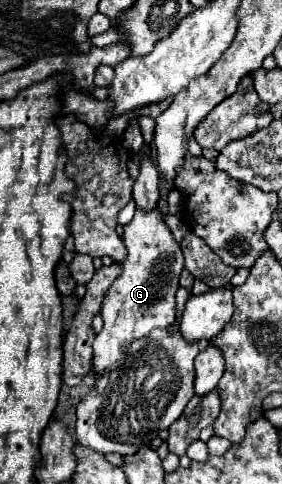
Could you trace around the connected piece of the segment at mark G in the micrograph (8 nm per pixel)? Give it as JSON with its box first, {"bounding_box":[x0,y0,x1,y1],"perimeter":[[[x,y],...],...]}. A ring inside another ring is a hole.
{"bounding_box":[94,208,184,394],"perimeter":[[[136,208],[130,224],[124,226],[124,244],[128,244],[128,256],[120,262],[122,272],[106,290],[100,316],[104,320],[104,328],[94,338],[94,378],[96,392],[102,394],[108,376],[126,360],[126,350],[130,342],[148,336],[154,328],[166,328],[176,318],[176,290],[180,272],[184,268],[184,258],[178,242],[174,240],[170,228],[164,222],[160,208],[142,210]]]}

